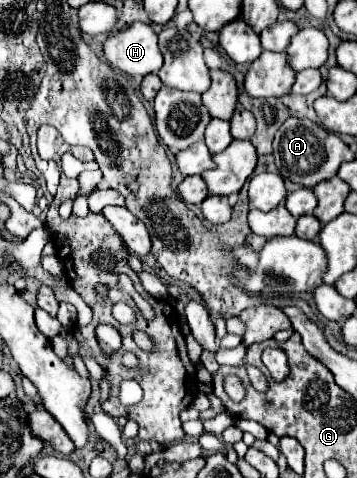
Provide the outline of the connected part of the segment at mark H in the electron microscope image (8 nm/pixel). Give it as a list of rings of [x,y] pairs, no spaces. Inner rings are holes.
[[[133,23],[123,31],[111,33],[103,41],[103,53],[113,69],[131,77],[157,73],[163,65],[157,35],[145,23]]]

